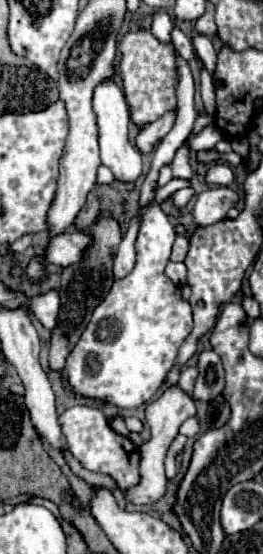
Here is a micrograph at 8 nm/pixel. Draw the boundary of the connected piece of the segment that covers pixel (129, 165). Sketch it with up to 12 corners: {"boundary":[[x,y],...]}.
{"boundary":[[115,79],[95,87],[101,161],[119,181],[141,173],[129,109]]}

